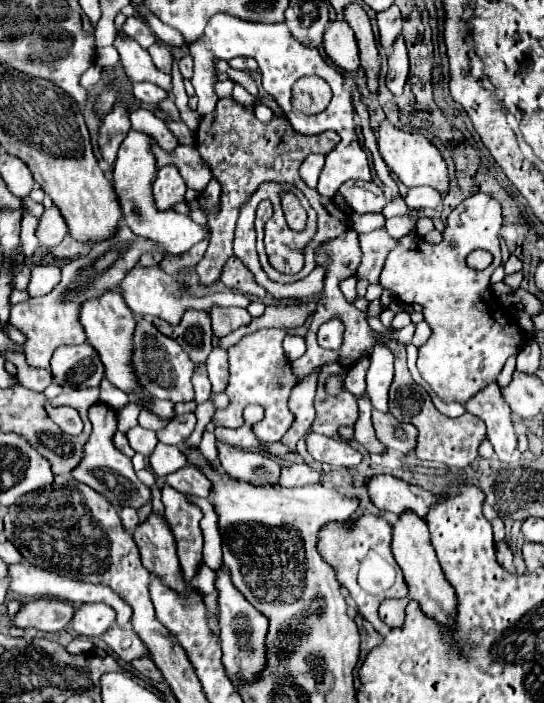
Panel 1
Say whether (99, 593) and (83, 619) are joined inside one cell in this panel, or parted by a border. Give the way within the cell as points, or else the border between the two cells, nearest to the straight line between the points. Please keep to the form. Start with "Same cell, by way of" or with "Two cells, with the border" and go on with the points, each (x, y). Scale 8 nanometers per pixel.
Two cells, with the border (75, 607), (78, 607), (80, 604), (85, 603), (106, 604), (106, 606), (110, 606), (110, 608), (113, 608), (113, 610), (116, 613), (115, 624)

